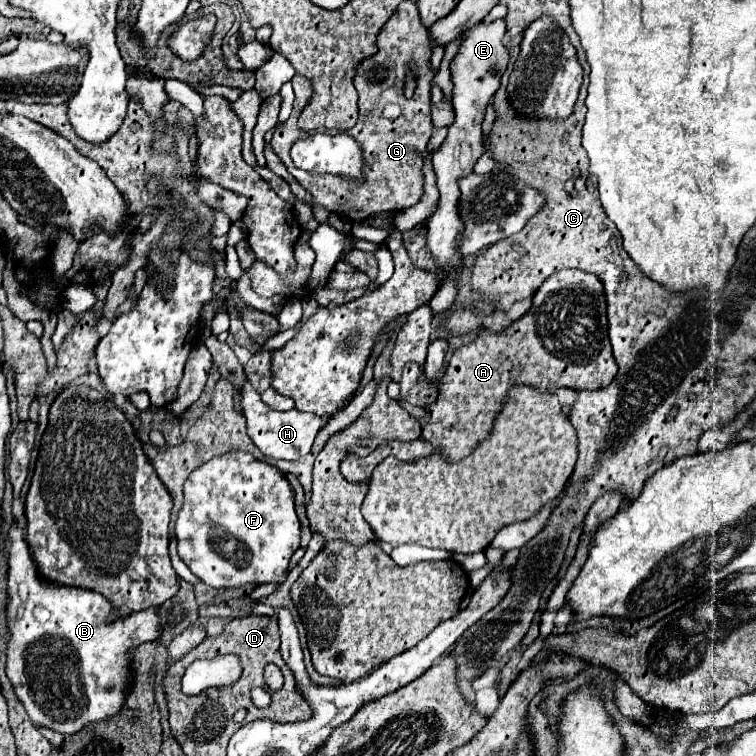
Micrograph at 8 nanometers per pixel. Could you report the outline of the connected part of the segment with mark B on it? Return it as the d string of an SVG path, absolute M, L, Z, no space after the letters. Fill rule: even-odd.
M16 520L8 530L8 540L6 624L10 638L6 644L6 674L12 682L16 698L22 702L36 726L46 726L66 736L80 732L80 728L90 722L100 722L116 716L132 688L132 650L142 642L158 640L162 634L164 624L158 608L148 608L108 624L112 608L98 592L84 588L56 588L56 584L44 584L44 580L40 580L36 566L32 564L22 528Z

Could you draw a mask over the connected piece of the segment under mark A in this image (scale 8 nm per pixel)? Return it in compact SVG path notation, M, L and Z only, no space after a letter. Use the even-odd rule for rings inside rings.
M560 270L552 274L538 288L538 292L532 298L532 308L520 320L516 320L508 330L500 334L482 332L470 344L460 346L452 354L448 370L442 380L442 392L436 404L430 406L432 416L430 422L422 428L420 438L430 442L434 450L440 450L446 462L460 462L490 436L492 424L500 414L512 384L526 384L540 392L552 392L552 394L556 394L558 388L600 390L614 380L616 372L618 364L612 356L608 340L606 298L602 280L594 274L586 274L580 270Z

